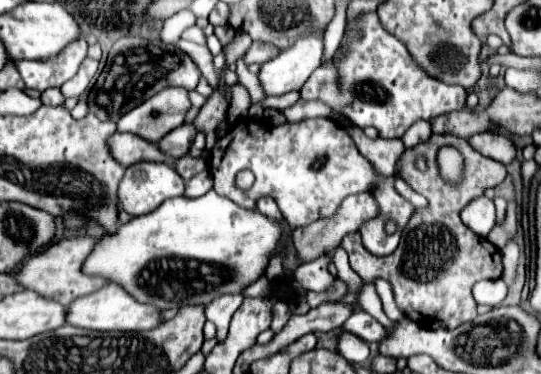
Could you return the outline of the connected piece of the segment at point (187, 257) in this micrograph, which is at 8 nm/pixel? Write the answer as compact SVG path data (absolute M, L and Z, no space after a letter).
M210 190L200 198L170 198L162 202L158 210L120 224L114 236L104 234L94 246L94 252L90 252L86 264L82 264L82 272L88 276L106 276L108 282L126 288L138 302L158 310L190 304L208 306L220 294L236 294L258 280L268 266L270 254L278 252L284 240L286 234L282 234L278 220L270 220L258 210L244 210Z

